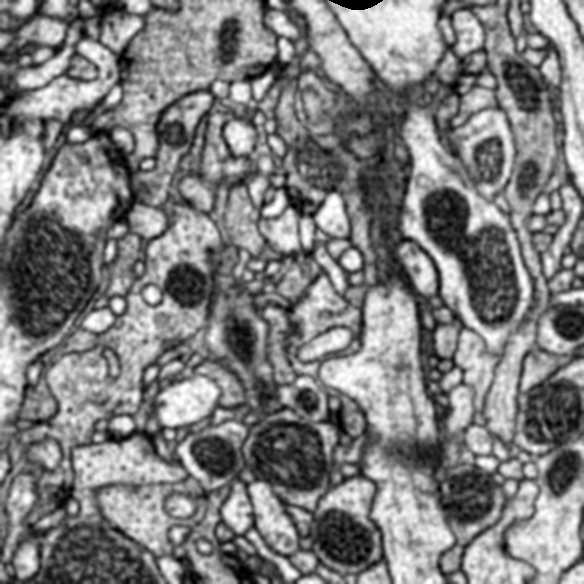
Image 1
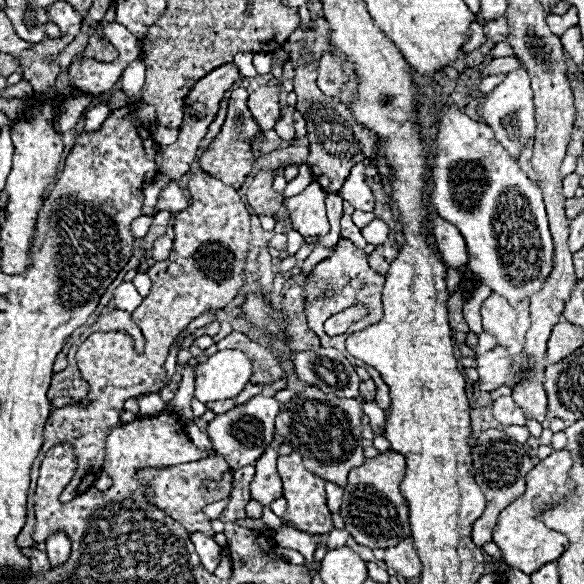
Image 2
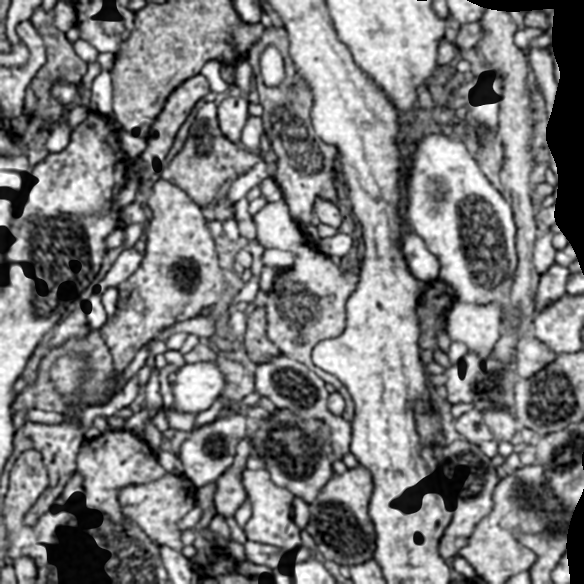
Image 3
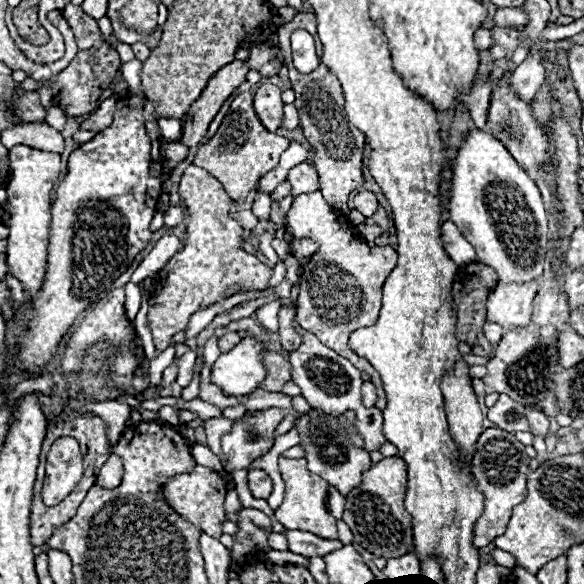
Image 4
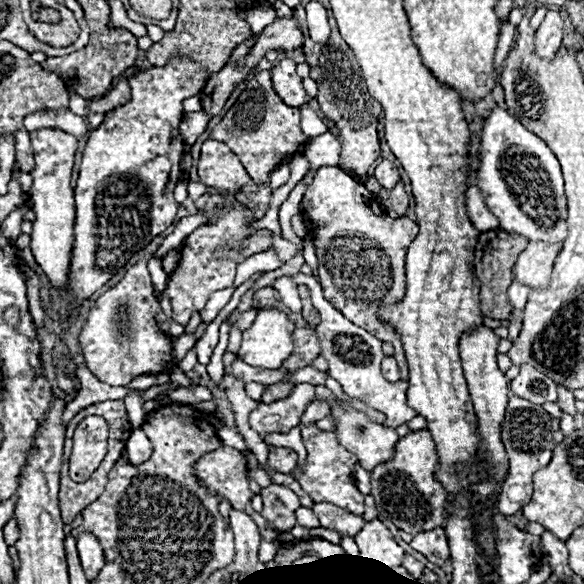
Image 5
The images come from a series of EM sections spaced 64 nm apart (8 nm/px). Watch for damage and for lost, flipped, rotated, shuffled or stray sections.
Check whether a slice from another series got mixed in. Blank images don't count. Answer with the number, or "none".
none

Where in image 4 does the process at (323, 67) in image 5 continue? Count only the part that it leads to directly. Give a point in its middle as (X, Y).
(338, 146)

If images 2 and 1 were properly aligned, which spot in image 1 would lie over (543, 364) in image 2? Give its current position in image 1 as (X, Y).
(515, 396)

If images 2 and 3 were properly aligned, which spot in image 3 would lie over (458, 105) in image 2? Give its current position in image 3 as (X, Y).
(424, 118)

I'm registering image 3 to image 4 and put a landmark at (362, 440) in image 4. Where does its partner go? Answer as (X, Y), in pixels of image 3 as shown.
(328, 453)

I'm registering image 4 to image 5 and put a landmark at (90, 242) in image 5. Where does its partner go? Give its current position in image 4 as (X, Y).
(69, 264)

